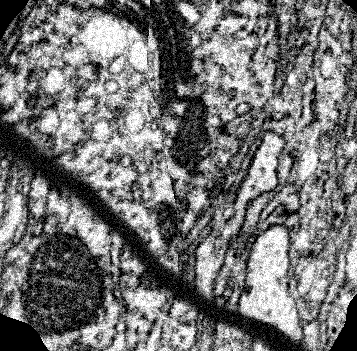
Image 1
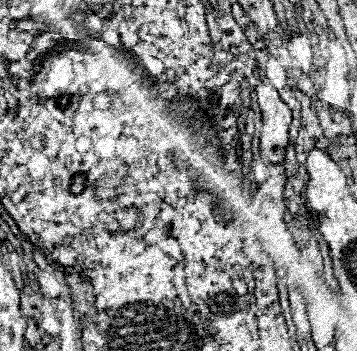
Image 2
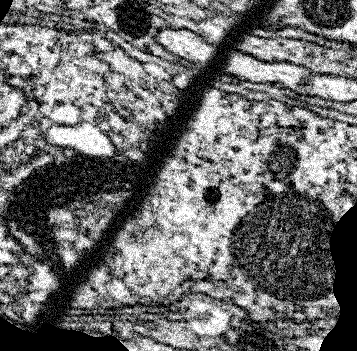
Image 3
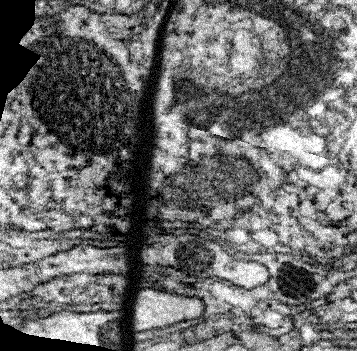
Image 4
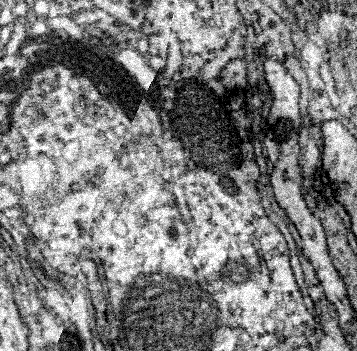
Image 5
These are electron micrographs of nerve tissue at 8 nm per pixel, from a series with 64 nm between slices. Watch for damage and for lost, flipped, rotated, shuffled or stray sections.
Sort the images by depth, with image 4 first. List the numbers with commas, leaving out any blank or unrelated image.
4, 3, 5, 2, 1

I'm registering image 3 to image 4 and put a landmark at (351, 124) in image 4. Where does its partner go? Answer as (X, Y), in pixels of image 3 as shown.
(20, 140)

